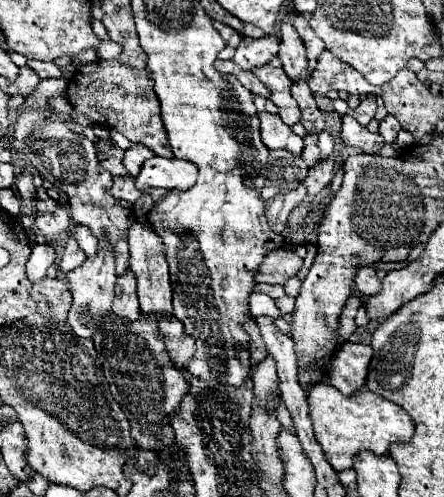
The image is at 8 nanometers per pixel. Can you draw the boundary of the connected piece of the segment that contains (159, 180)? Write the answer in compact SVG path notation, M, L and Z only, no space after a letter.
M151 157L145 161L137 189L145 191L151 187L163 187L167 191L185 191L197 181L197 165L183 159L161 159Z

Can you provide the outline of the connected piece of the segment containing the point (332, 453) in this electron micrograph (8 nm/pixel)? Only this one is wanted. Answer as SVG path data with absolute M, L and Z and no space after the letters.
M317 383L309 391L309 415L313 419L315 439L335 471L351 469L353 457L359 451L387 455L393 443L407 443L415 433L415 423L407 411L369 389L359 391L355 397L345 397L333 385Z

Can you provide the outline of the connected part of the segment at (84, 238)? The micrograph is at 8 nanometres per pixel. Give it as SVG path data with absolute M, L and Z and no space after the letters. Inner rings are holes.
M71 225L69 231L73 231L73 233L71 233L73 239L75 239L77 245L85 251L85 255L87 255L87 257L93 257L95 249L97 249L97 239L93 237L91 229L85 227L85 225Z

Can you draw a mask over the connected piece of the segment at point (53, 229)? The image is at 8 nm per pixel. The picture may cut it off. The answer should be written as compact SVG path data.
M59 207L59 209L53 211L53 213L49 213L49 211L41 213L41 211L39 211L39 213L35 215L35 225L37 225L37 229L39 229L43 235L55 237L55 235L67 231L67 227L71 225L71 217L69 217L69 211L67 211L65 207Z

